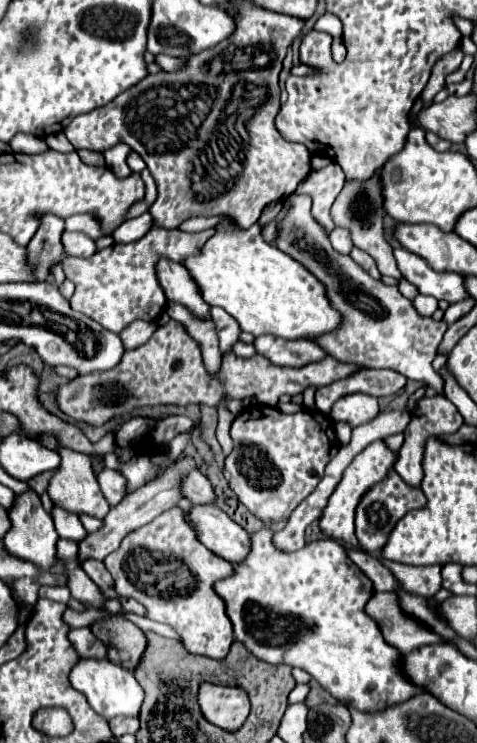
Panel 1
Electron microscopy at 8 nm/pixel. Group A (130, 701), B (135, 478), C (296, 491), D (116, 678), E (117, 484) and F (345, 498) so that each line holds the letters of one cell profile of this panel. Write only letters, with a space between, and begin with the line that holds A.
A D
B
C
E
F

